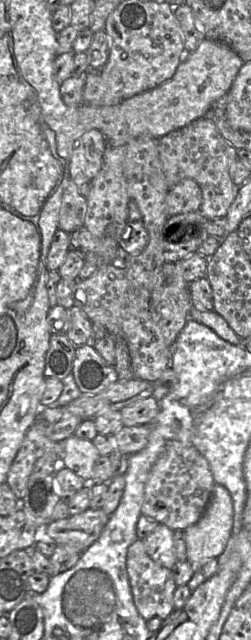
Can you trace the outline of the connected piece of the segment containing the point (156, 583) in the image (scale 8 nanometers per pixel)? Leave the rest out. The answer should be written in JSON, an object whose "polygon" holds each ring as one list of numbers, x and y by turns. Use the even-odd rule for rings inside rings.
{"polygon":[[137,539,127,551,127,571,133,599,139,614,146,620,158,617,166,619,175,609,173,603,176,583,172,570,156,563,147,553,143,539]]}

